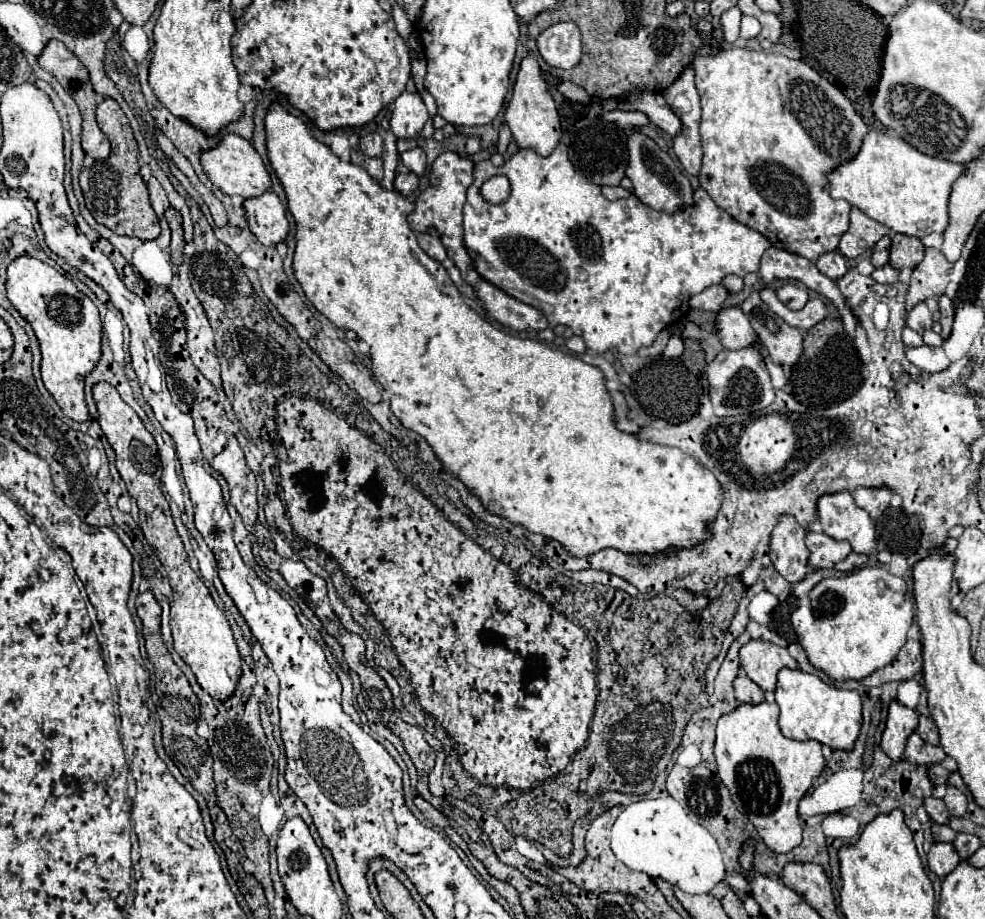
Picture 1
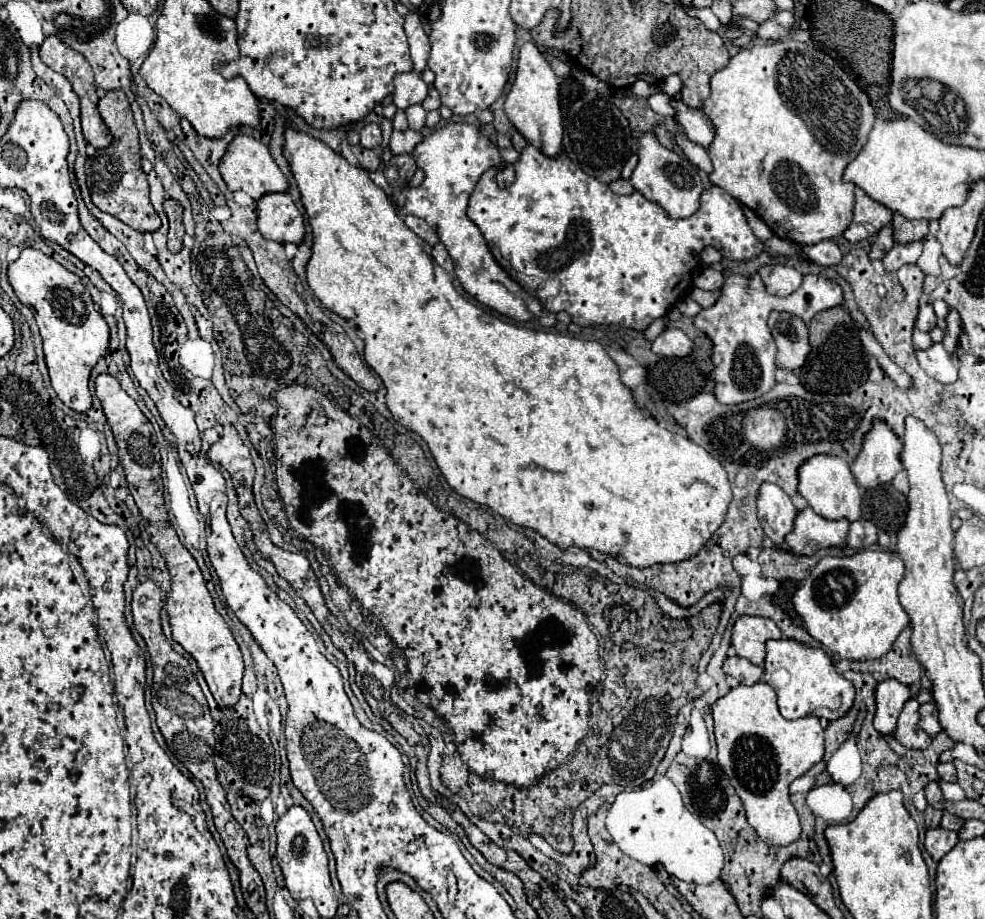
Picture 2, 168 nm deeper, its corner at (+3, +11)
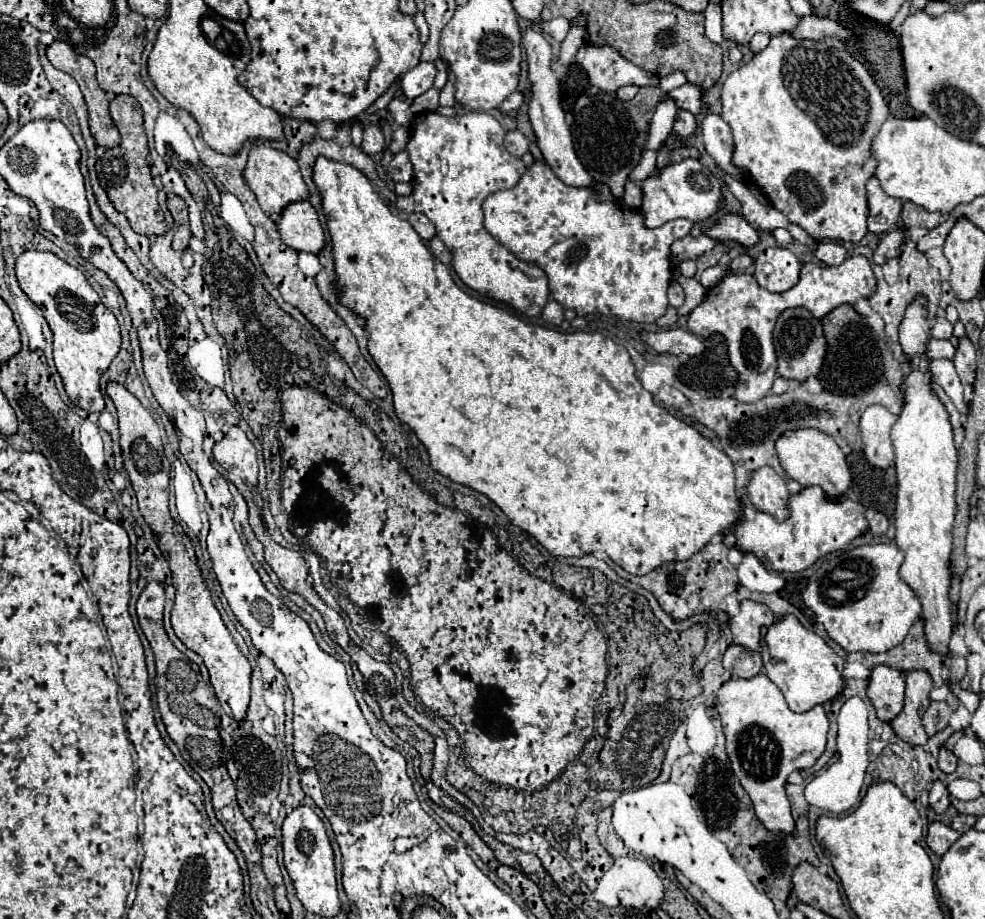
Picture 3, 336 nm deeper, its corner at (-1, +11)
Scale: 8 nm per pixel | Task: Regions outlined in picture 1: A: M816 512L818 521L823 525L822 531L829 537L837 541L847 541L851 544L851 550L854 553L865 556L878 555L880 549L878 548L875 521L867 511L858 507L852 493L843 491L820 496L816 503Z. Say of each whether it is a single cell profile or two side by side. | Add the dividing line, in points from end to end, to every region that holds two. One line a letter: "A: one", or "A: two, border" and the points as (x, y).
A: one

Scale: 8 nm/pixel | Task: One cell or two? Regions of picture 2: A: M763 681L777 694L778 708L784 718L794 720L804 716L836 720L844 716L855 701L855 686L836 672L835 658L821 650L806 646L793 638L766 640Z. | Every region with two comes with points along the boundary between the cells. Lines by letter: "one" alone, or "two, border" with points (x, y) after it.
A: one

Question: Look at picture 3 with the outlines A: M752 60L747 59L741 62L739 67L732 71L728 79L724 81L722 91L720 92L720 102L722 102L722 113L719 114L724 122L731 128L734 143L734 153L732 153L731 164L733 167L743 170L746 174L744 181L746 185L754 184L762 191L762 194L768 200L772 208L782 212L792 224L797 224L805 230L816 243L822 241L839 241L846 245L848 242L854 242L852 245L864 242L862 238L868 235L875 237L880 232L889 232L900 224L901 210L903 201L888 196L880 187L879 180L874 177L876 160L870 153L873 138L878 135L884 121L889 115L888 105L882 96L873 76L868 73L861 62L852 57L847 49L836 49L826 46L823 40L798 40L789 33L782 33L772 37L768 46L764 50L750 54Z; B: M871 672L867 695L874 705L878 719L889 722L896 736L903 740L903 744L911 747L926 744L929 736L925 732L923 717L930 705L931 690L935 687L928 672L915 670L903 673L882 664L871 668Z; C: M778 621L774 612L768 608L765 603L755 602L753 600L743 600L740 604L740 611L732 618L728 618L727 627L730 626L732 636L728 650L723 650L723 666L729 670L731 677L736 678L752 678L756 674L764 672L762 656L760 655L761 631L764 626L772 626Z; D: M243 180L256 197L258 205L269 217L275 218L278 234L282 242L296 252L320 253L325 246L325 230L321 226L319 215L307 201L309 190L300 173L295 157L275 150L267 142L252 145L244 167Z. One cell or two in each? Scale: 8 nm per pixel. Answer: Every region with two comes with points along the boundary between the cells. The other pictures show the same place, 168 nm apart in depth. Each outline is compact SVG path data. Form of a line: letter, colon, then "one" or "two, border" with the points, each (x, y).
A: two, border (873, 174), (866, 181), (864, 187), (866, 190), (866, 228), (868, 234)
B: two, border (905, 673), (902, 709), (891, 722)
C: two, border (730, 643), (735, 643), (758, 652)
D: two, border (306, 200), (292, 201), (276, 218)

